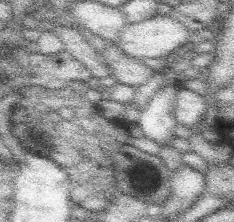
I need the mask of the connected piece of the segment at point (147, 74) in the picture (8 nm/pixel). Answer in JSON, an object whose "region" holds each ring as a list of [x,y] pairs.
{"region":[[[107,40],[105,45],[100,56],[105,57],[117,82],[140,88],[155,74],[143,60],[127,56],[115,43]]]}

